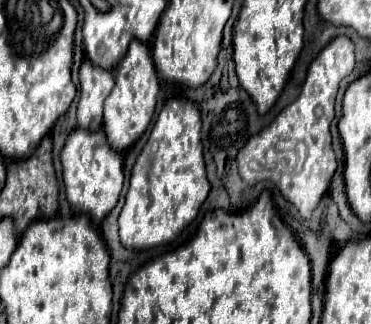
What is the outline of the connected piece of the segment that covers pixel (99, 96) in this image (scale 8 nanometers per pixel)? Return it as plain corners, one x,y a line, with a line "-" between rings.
85,60
79,68
79,84
81,96
77,106
77,124
85,130
99,130
103,124
103,102
113,90
113,72

